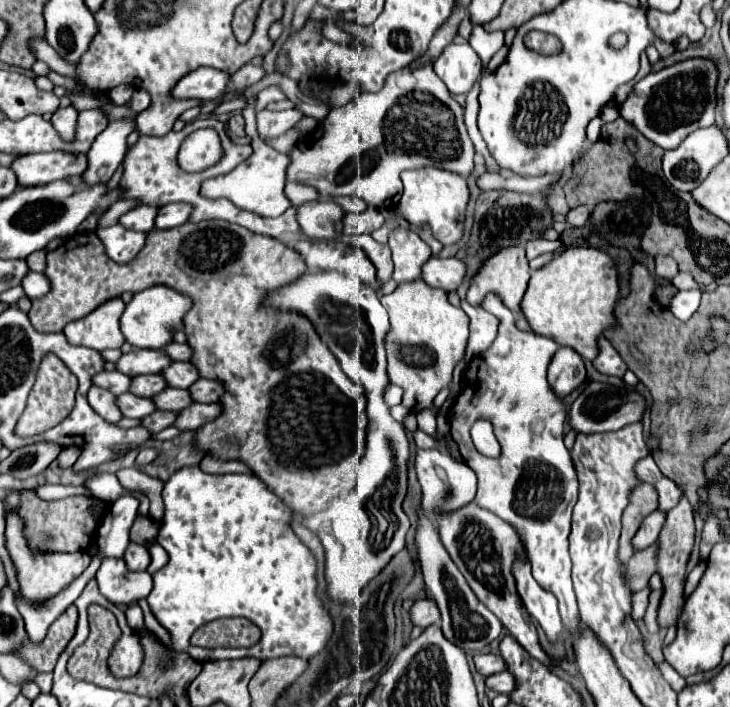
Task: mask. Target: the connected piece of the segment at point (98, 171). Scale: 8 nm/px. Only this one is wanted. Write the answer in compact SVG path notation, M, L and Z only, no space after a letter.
M112 121L108 127L96 137L94 145L88 151L88 169L84 173L84 181L90 185L108 181L124 159L128 147L126 137L134 131L134 121Z

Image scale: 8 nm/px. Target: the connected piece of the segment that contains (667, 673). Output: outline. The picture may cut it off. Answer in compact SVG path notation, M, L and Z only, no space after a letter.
M662 663L662 665L658 665L660 667L660 671L662 671L662 675L666 677L666 681L672 685L672 689L674 691L682 691L684 687L686 687L686 681L684 681L684 677L680 677L668 663Z

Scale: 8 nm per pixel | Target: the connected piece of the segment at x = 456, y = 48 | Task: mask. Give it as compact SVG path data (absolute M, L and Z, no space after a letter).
M452 43L436 59L434 73L444 81L452 95L466 95L482 77L482 61L468 43Z

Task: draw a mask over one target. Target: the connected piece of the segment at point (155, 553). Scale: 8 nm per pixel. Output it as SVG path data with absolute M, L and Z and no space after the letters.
M152 543L152 545L148 547L148 551L150 551L150 557L152 557L152 563L150 563L150 567L148 567L148 573L160 571L160 567L164 567L164 565L168 563L166 551L164 551L162 547L158 547L158 543Z

